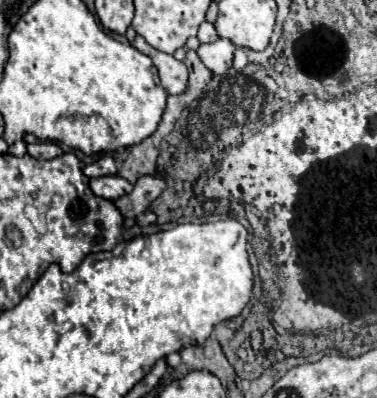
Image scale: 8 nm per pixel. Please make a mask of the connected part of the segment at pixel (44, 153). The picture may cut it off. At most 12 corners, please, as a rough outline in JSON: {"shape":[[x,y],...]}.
{"shape":[[56,143],[28,145],[36,159],[56,159],[64,151]]}

